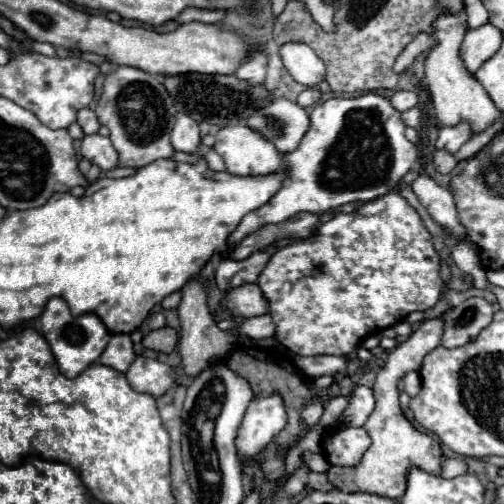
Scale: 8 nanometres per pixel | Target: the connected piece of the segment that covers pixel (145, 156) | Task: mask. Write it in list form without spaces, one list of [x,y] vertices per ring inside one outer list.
[[[117,67],[107,75],[103,95],[95,109],[101,125],[109,127],[111,143],[119,151],[121,167],[145,167],[157,159],[171,159],[171,129],[175,125],[175,105],[163,89],[163,79],[135,67]]]

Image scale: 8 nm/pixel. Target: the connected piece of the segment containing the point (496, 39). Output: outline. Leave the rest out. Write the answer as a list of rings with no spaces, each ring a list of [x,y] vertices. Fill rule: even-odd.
[[[491,23],[479,29],[469,29],[459,49],[459,57],[463,59],[465,69],[473,75],[489,57],[497,53],[501,43],[503,43],[501,31],[495,29]]]

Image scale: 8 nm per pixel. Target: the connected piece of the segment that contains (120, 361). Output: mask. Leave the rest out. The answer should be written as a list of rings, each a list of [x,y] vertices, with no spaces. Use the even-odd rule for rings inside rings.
[[[111,335],[111,341],[107,345],[107,349],[103,351],[99,363],[105,367],[111,367],[119,373],[125,373],[129,369],[129,365],[135,359],[135,351],[133,351],[133,341],[129,335]]]

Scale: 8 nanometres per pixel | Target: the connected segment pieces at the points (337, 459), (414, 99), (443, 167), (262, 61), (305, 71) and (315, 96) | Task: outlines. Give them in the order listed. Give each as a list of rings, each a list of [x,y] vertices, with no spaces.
[[[347,427],[343,431],[329,429],[323,435],[323,451],[331,465],[343,465],[343,467],[357,465],[369,445],[371,439],[365,429],[355,427]]]
[[[395,91],[389,97],[389,103],[397,111],[407,111],[407,109],[411,109],[411,107],[415,107],[419,103],[419,97],[417,97],[415,91]]]
[[[435,149],[433,151],[433,165],[441,175],[445,175],[445,173],[451,173],[455,169],[457,161],[455,161],[455,157],[451,153],[443,153],[441,149]]]
[[[253,51],[249,61],[237,69],[235,77],[245,79],[251,85],[261,85],[265,81],[265,73],[267,73],[267,55],[261,51]]]
[[[283,45],[281,59],[283,65],[289,69],[291,77],[305,87],[317,87],[325,79],[325,63],[315,55],[315,51],[309,45]]]
[[[305,89],[305,91],[297,97],[297,105],[301,105],[301,107],[311,107],[311,105],[315,105],[319,99],[321,99],[321,93],[319,93],[317,89]]]

